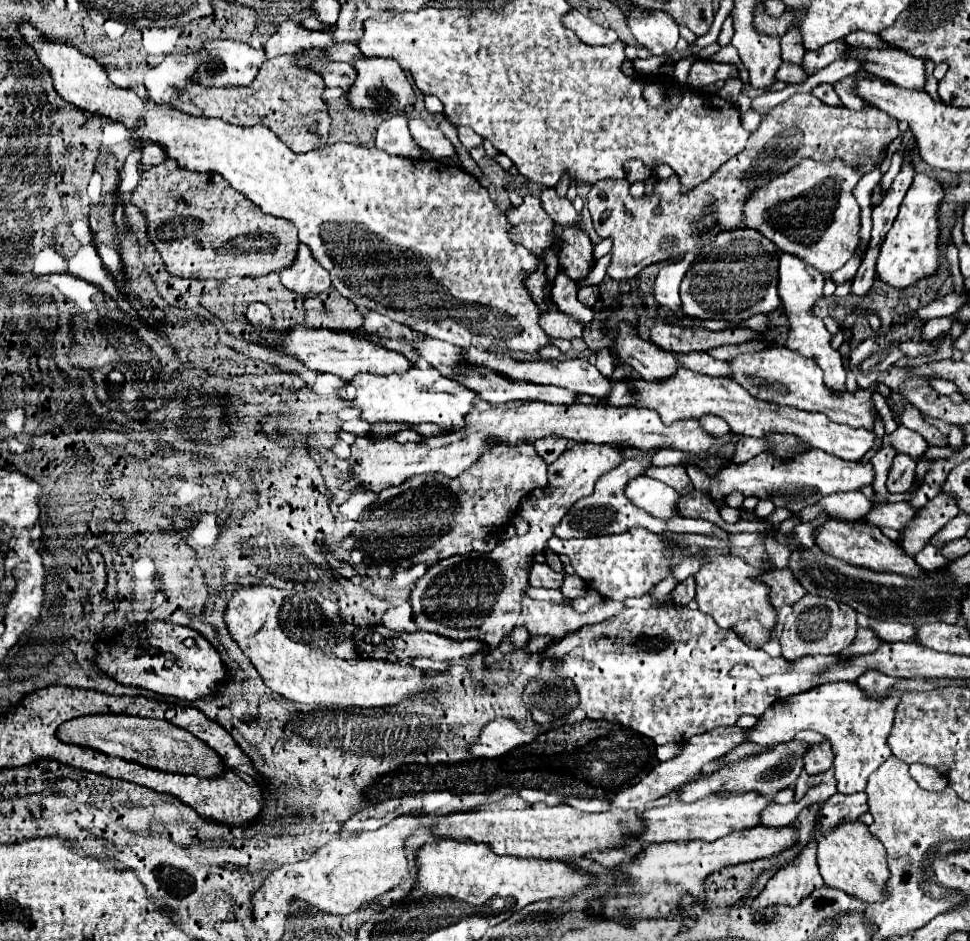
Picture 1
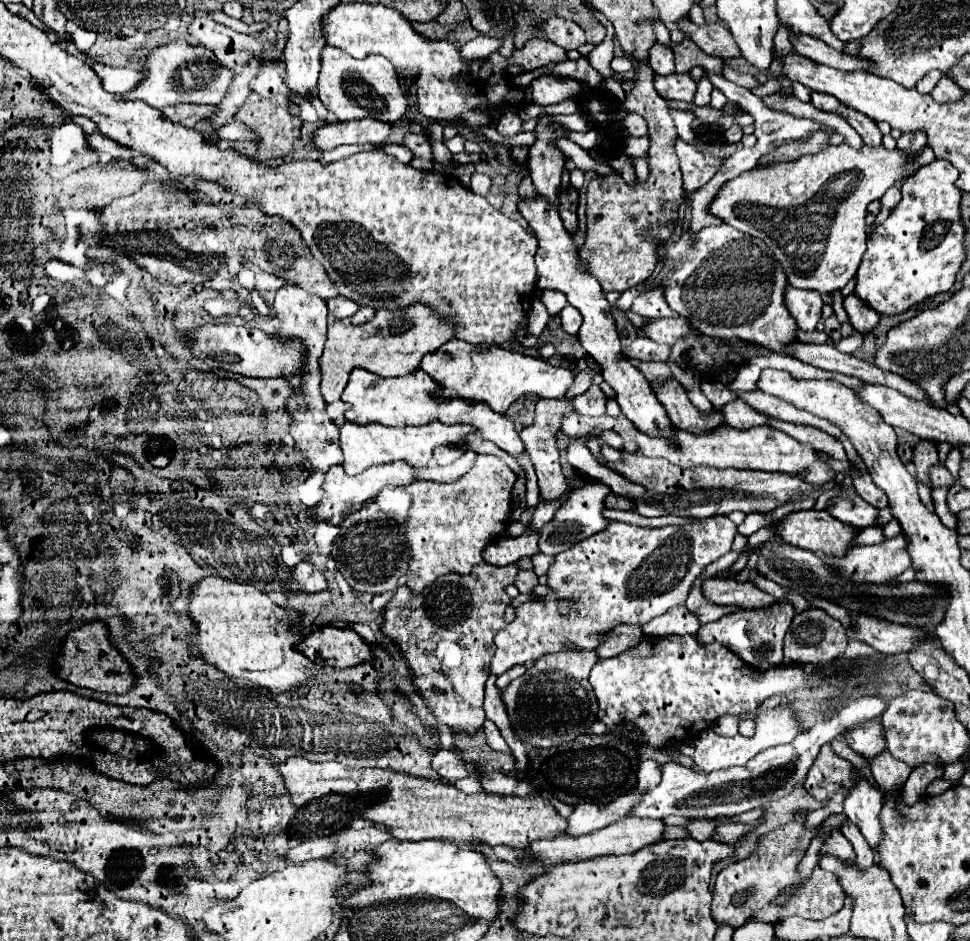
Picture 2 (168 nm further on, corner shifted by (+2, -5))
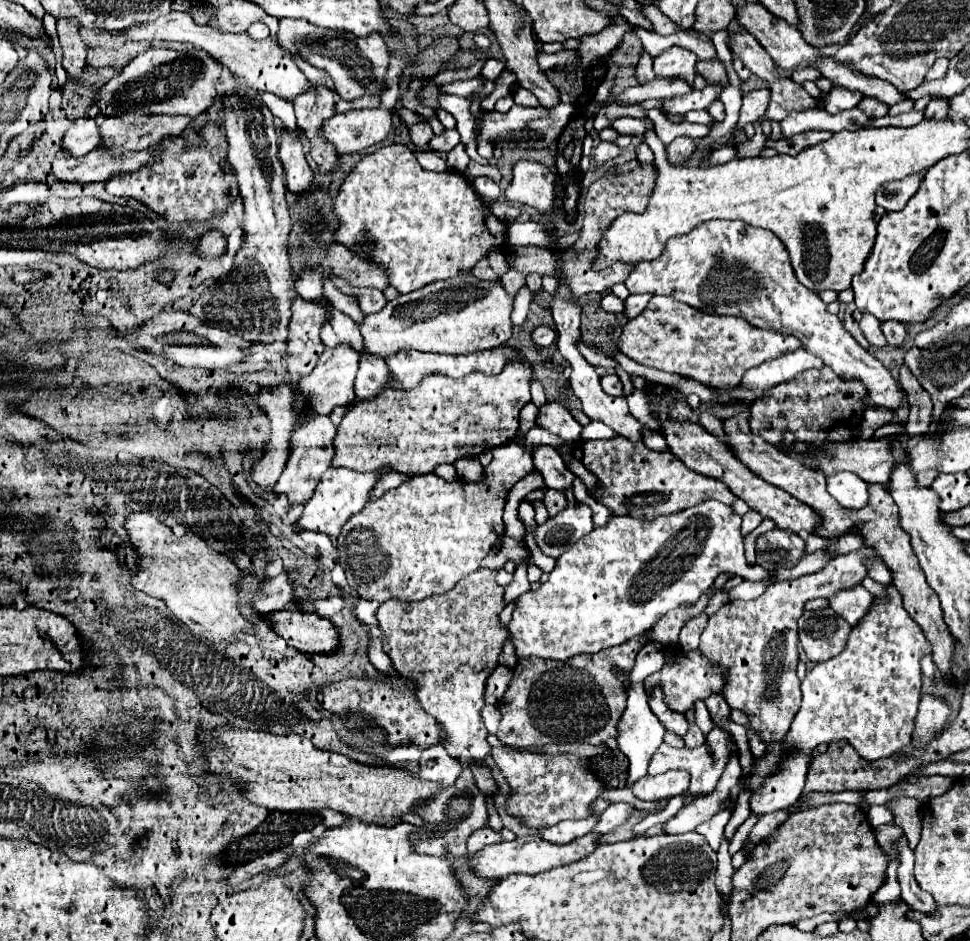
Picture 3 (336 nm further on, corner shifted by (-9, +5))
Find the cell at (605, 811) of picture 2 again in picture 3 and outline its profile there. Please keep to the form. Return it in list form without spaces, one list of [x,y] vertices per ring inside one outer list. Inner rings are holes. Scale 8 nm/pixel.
[[[589,816],[585,820],[567,820],[567,822],[561,822],[561,824],[555,824],[555,826],[547,828],[541,834],[541,838],[551,842],[551,844],[569,844],[571,840],[591,832],[595,824],[597,824],[595,816]]]

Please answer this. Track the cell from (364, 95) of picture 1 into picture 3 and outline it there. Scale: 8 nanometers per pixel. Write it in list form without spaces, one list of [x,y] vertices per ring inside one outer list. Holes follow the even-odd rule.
[[[281,20],[277,32],[277,44],[289,54],[297,52],[311,66],[323,68],[335,80],[337,94],[343,100],[355,100],[365,94],[379,96],[383,92],[383,74],[389,64],[389,54],[383,38],[377,32],[359,38],[351,36],[351,32],[323,30],[307,20]]]

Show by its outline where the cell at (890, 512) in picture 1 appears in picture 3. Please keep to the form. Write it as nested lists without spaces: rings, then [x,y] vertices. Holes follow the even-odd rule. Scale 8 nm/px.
[[[839,472],[831,478],[827,478],[827,492],[849,510],[859,510],[863,504],[867,504],[867,484],[859,480],[859,476],[853,476],[851,472]]]

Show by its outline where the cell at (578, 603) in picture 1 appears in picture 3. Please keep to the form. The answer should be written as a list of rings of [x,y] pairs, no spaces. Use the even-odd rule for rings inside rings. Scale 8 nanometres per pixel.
[[[497,666],[485,684],[485,704],[497,704],[505,694],[509,680],[511,680],[511,668]]]

